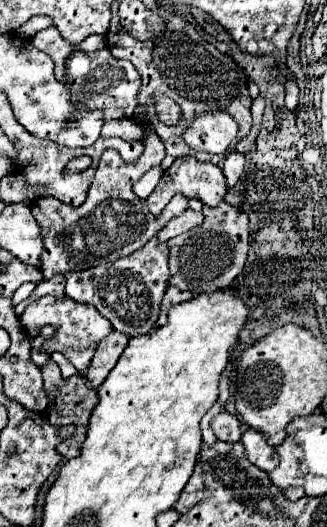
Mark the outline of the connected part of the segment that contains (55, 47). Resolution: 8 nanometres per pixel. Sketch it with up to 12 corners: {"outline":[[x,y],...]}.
{"outline":[[54,26],[30,38],[34,48],[54,60],[56,80],[64,80],[64,62],[74,48]]}

